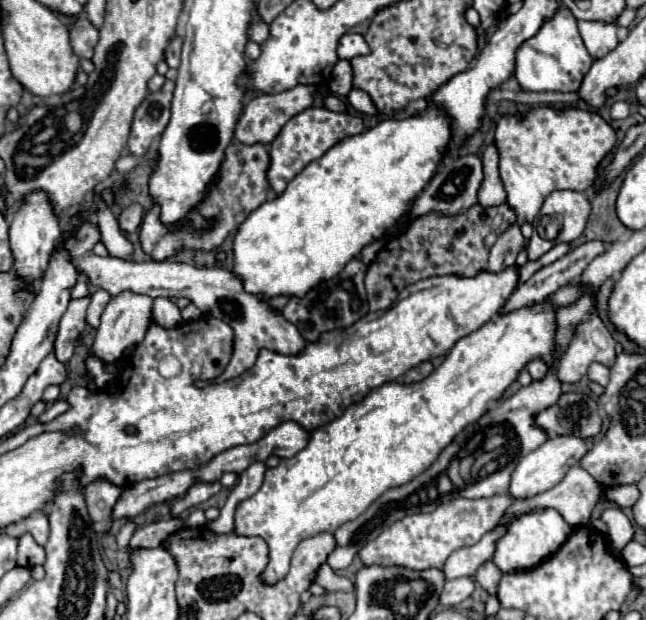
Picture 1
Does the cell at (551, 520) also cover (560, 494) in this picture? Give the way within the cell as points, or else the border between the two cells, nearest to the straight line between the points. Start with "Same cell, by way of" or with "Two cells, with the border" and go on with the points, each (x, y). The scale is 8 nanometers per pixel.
Two cells, with the border (511, 521), (528, 512), (553, 508), (562, 515), (562, 518), (573, 529)

